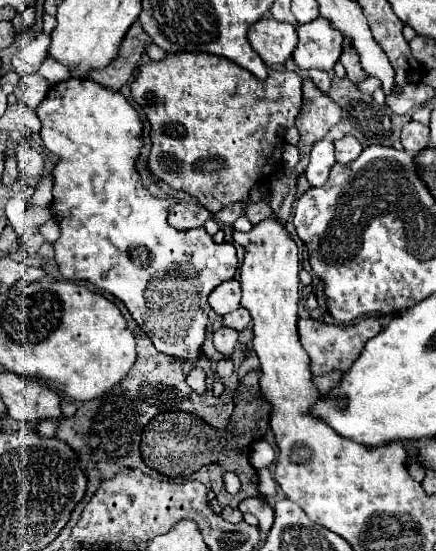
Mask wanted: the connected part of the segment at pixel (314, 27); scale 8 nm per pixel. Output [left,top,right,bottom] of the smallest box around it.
[293,16,343,70]

